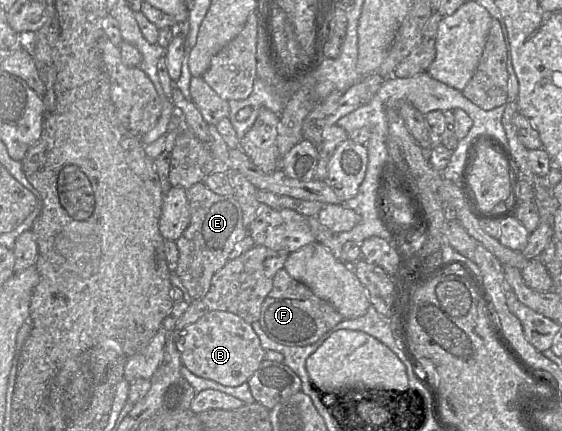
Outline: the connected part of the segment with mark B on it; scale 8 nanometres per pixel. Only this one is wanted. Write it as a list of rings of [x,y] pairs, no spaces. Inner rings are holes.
[[[212,311],[187,325],[176,340],[182,364],[193,374],[224,386],[247,383],[265,358],[259,337],[239,316],[226,311]]]

